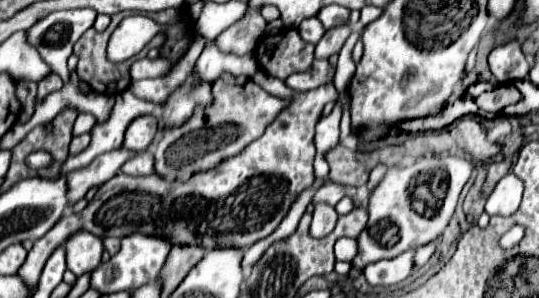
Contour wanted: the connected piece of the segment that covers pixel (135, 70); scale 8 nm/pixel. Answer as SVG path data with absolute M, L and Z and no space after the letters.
M144 58L137 60L130 67L131 80L141 80L149 78L157 78L165 75L171 68L169 59L150 60Z

